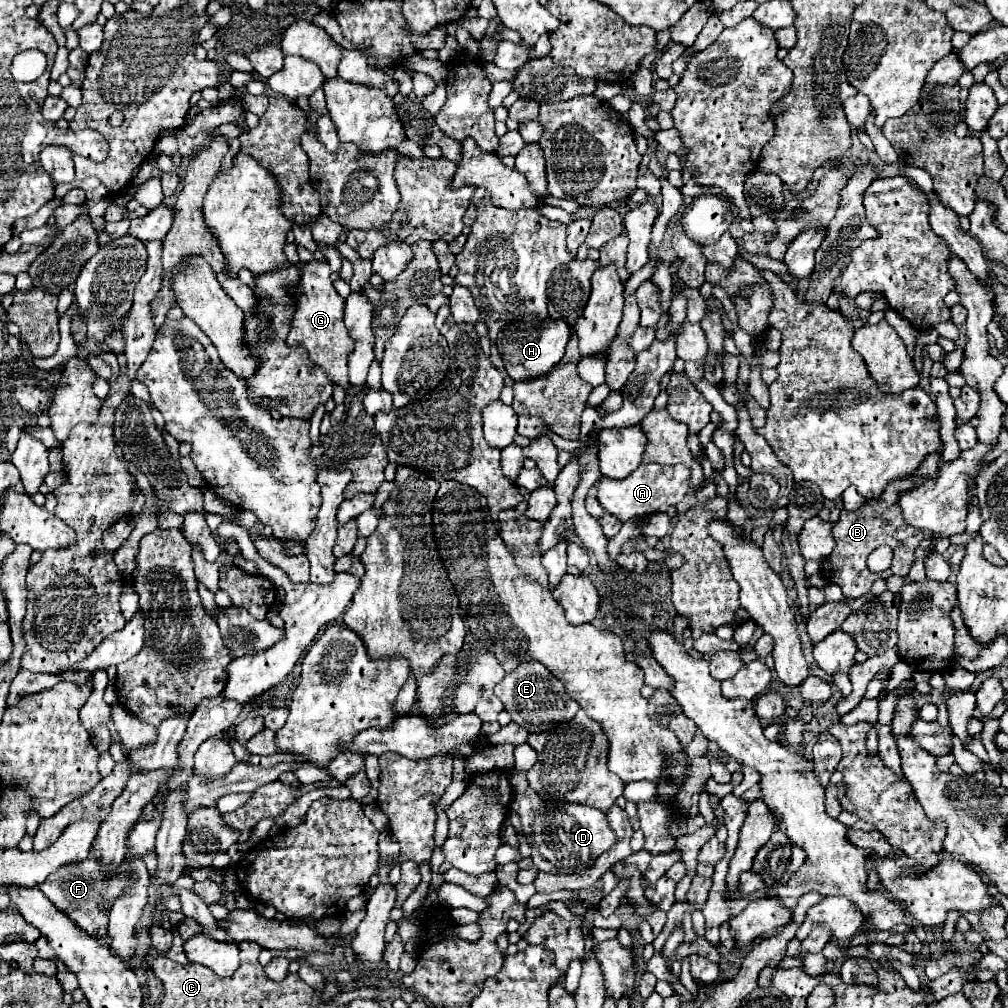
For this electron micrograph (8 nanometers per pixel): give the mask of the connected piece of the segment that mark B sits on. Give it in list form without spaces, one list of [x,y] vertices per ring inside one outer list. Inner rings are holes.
[[[935,451],[933,455],[925,457],[925,461],[917,467],[917,471],[911,477],[897,479],[895,483],[889,483],[887,491],[879,499],[867,499],[865,505],[857,511],[841,511],[839,521],[833,525],[833,537],[835,537],[837,545],[835,545],[833,553],[827,559],[823,559],[821,571],[829,583],[837,583],[843,589],[845,599],[857,599],[857,597],[869,593],[877,579],[887,579],[889,575],[905,577],[909,573],[909,569],[915,561],[915,549],[919,547],[919,543],[923,539],[931,537],[931,533],[917,531],[915,527],[905,523],[901,507],[899,507],[899,497],[901,497],[901,493],[915,489],[919,479],[935,479],[937,469],[939,469],[939,461],[941,461],[941,451]],[[879,545],[889,545],[893,549],[895,557],[893,557],[893,563],[887,571],[871,573],[867,569],[867,557]]]

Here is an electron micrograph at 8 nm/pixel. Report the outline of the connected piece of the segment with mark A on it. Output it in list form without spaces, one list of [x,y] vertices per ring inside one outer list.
[[[641,463],[629,477],[615,481],[615,479],[599,479],[597,483],[597,499],[601,507],[615,515],[621,523],[629,519],[641,519],[647,515],[653,515],[669,505],[677,505],[675,499],[681,499],[689,493],[689,477],[691,471],[685,465],[677,467],[663,467],[655,463]]]

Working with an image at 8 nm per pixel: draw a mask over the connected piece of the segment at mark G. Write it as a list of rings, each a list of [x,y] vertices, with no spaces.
[[[313,259],[309,263],[303,263],[301,265],[301,279],[299,283],[293,287],[291,295],[295,297],[295,313],[293,313],[293,321],[291,321],[291,333],[289,333],[289,347],[295,347],[295,345],[301,345],[307,349],[309,353],[309,359],[313,363],[317,363],[329,377],[331,381],[335,381],[337,385],[341,385],[343,389],[349,389],[345,387],[345,379],[347,379],[347,357],[349,357],[349,351],[353,351],[353,339],[349,337],[347,329],[345,329],[345,323],[343,323],[343,309],[345,309],[345,299],[337,295],[337,291],[333,289],[333,283],[329,279],[331,275],[331,269],[329,269],[329,263],[325,259]]]

